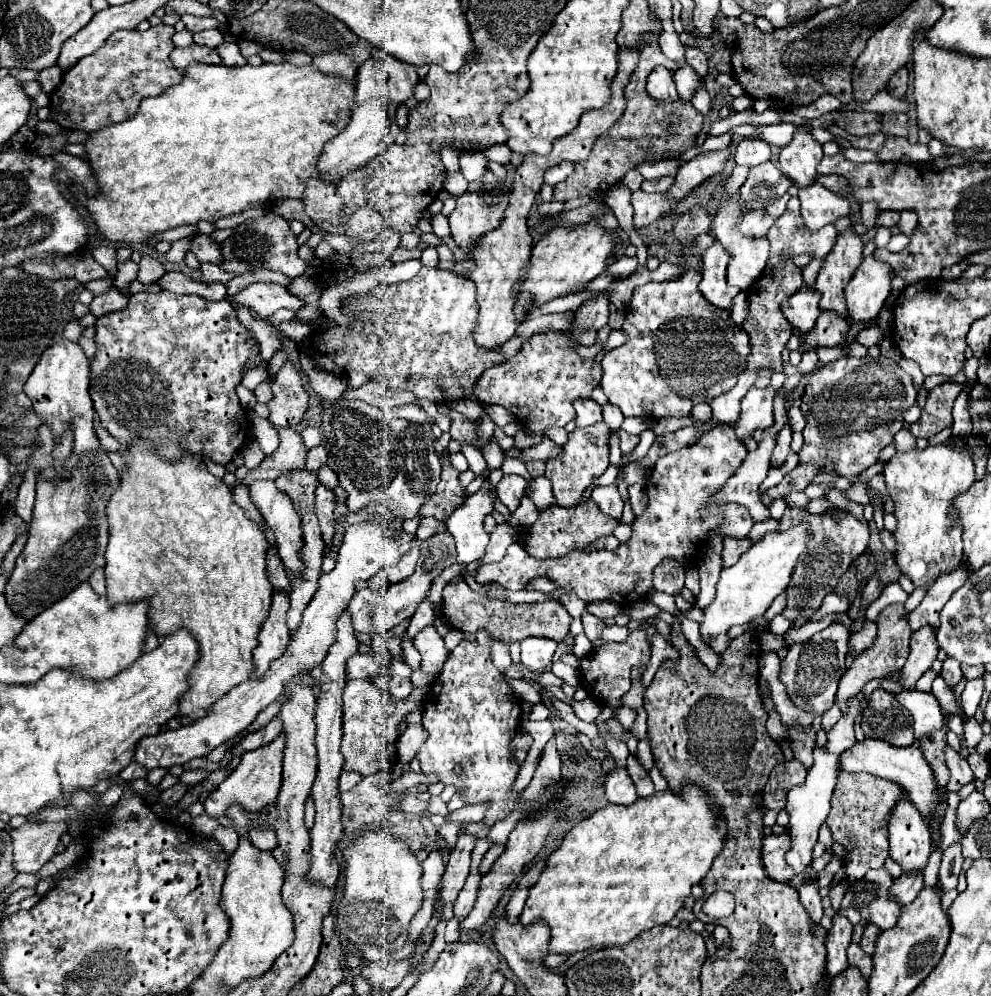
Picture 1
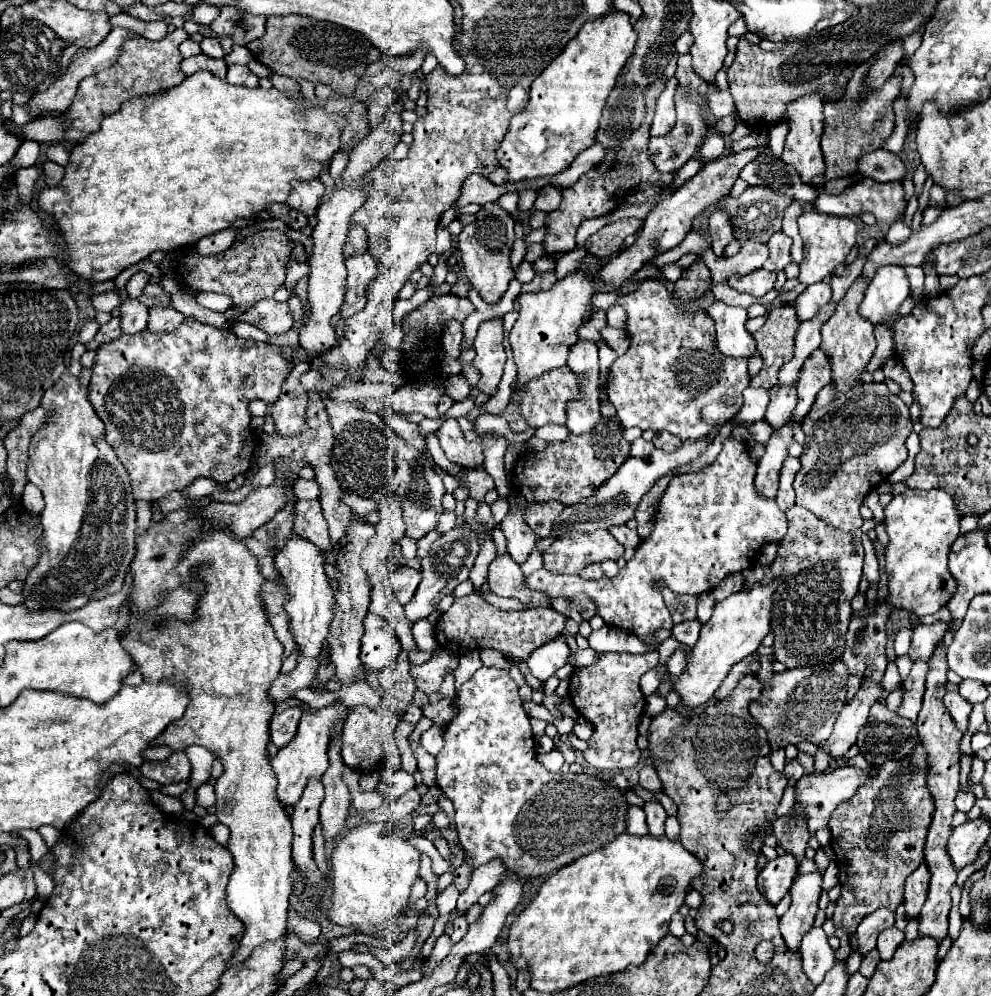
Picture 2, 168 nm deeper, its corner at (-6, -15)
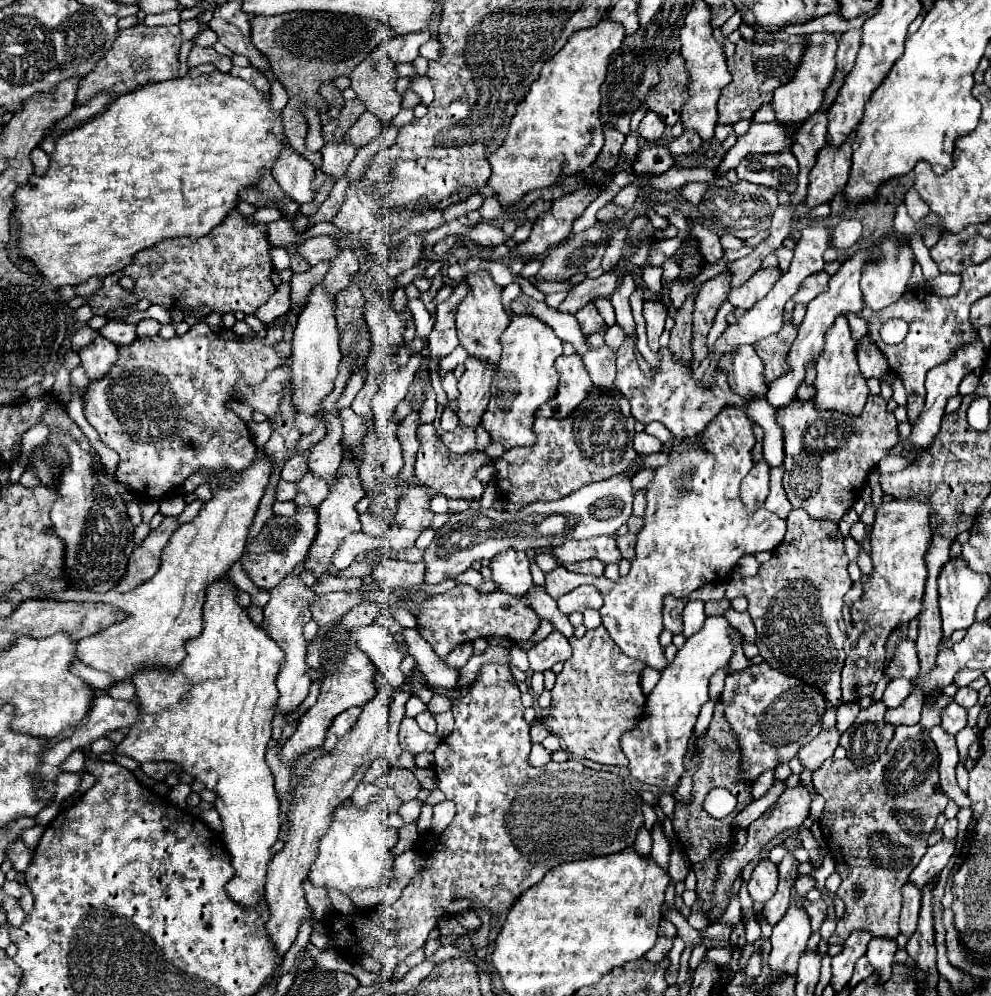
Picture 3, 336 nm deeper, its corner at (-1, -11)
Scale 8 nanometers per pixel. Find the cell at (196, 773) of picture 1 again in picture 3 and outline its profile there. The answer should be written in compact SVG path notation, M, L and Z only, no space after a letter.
M221 576L207 588L203 618L205 626L201 636L185 642L187 656L175 670L145 666L141 672L135 672L133 684L137 688L141 720L127 732L125 740L115 746L115 752L125 754L137 762L177 762L185 768L187 774L193 774L197 780L205 782L208 790L215 792L215 810L223 822L223 844L235 868L235 876L229 880L225 890L231 900L243 908L255 908L263 900L267 866L273 858L271 846L279 840L281 830L279 800L273 788L273 774L265 762L265 750L267 742L271 740L271 720L275 716L279 698L275 678L283 662L283 652L263 628L253 624L249 614L237 604L237 586L227 576Z

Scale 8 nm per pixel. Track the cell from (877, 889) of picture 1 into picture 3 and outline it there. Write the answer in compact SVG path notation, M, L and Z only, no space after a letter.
M875 936L869 942L867 958L869 958L871 966L875 968L875 972L879 972L881 980L887 980L891 976L891 966L893 966L895 952L897 952L897 942L895 940L887 940L883 936Z

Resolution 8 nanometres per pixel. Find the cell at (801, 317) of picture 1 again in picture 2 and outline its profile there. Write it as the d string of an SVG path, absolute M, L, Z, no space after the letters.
M816 282L816 284L810 284L794 302L794 308L796 308L796 314L798 314L798 320L810 320L818 314L818 310L830 302L830 296L832 296L832 290L830 290L830 284L826 282Z

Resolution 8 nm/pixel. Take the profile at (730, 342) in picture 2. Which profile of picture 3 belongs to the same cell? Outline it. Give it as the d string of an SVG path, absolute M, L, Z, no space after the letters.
M743 346L735 356L721 356L719 368L729 374L729 386L743 398L765 398L767 384L763 378L763 362L753 346Z

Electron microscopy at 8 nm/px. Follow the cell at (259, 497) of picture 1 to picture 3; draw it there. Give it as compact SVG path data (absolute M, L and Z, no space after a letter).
M287 574L271 592L271 600L265 606L265 624L269 626L267 634L279 644L279 648L285 652L285 660L281 662L281 670L277 674L277 688L279 688L279 700L277 700L277 710L279 712L291 712L295 710L305 696L309 694L311 686L311 666L305 662L307 656L307 638L303 636L303 628L307 622L311 622L311 604L315 600L315 592L305 586L305 582L297 574Z

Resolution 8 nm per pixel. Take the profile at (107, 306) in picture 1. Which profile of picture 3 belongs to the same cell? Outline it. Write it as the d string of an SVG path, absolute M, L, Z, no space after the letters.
M99 334L91 344L79 350L79 358L89 380L103 376L111 368L111 364L117 360L117 344L113 344L111 340Z

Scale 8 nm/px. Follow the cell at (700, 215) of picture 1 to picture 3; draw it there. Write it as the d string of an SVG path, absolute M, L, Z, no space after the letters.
M689 294L683 306L675 312L675 326L671 328L671 342L669 342L669 350L675 354L675 358L683 360L685 364L691 364L693 302L695 302L695 294Z

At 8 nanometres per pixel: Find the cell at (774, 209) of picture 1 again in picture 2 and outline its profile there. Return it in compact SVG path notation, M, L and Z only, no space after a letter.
M784 232L772 234L772 238L768 240L768 248L770 248L770 258L764 262L762 268L778 272L778 270L784 270L784 266L792 262L792 256L790 256L792 238L788 238Z

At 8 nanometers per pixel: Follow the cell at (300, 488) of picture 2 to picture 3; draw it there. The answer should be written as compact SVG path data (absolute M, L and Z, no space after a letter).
M279 480L275 498L279 502L283 502L283 500L295 500L295 496L297 496L297 484L295 482L287 482L287 480Z

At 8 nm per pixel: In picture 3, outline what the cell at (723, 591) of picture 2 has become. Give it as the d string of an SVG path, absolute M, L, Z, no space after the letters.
M727 598L705 602L705 612L707 612L707 616L711 616L711 614L723 614L723 612L727 612L729 608L731 608L731 600L727 600Z

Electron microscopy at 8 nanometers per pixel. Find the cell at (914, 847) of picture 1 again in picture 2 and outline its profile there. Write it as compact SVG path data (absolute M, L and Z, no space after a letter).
M922 864L916 872L912 872L906 878L904 906L906 906L906 916L908 918L916 920L920 916L926 894L928 894L928 868L926 868L926 864Z

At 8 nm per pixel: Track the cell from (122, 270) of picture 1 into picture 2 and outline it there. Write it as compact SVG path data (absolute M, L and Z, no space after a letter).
M128 298L120 304L120 328L124 334L138 334L148 324L148 306L140 304L136 298Z

